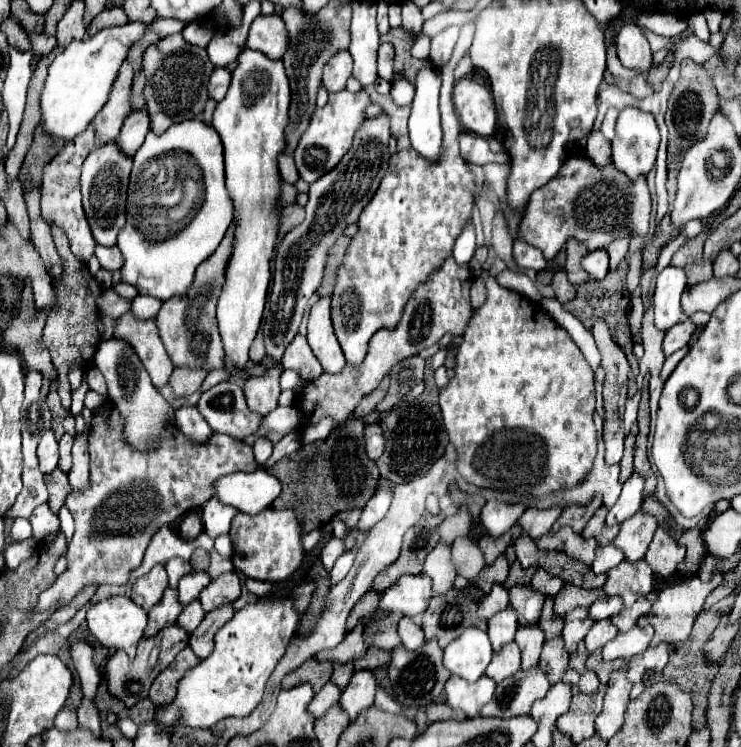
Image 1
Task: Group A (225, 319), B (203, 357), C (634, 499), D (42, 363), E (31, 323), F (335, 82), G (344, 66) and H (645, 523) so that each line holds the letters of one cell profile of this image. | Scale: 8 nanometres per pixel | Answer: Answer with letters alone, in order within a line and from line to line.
A
B
C
D E
F G
H

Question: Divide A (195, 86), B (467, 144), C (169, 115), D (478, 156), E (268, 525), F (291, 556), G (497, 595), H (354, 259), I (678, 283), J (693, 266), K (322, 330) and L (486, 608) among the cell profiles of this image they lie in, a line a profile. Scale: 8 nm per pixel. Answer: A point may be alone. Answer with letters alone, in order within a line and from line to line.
A C
B D
E F
G L
H
I
J
K

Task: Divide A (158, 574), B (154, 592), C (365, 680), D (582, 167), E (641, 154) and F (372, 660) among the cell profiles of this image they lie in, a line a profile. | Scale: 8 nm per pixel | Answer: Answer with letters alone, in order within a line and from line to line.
A B
C
D
E
F

